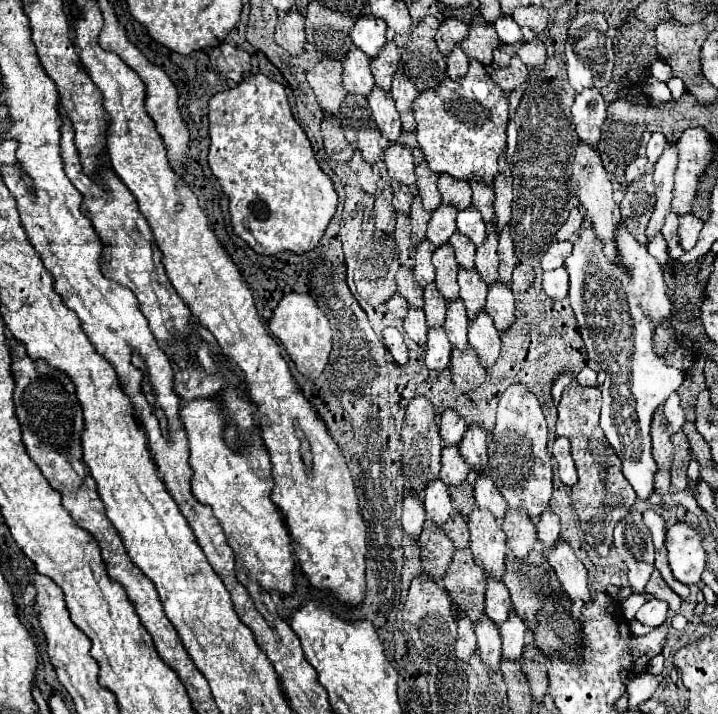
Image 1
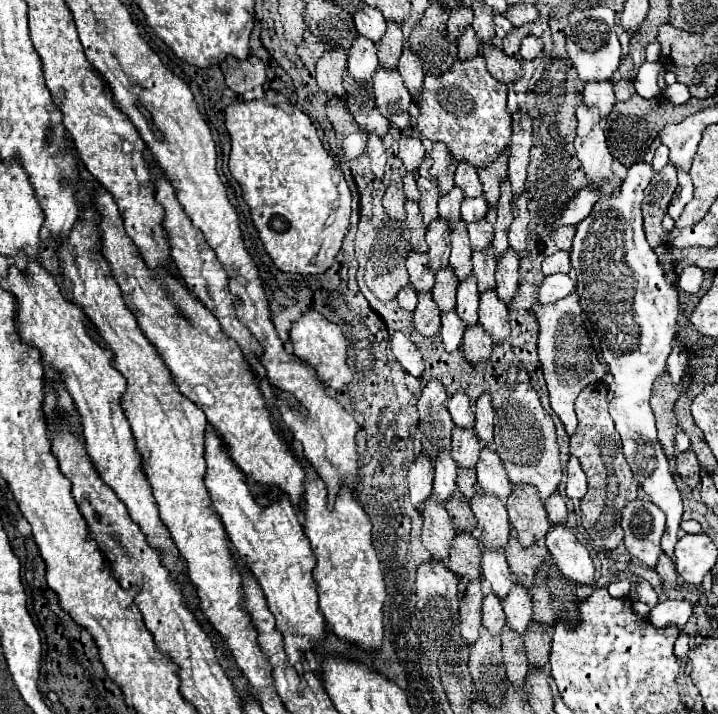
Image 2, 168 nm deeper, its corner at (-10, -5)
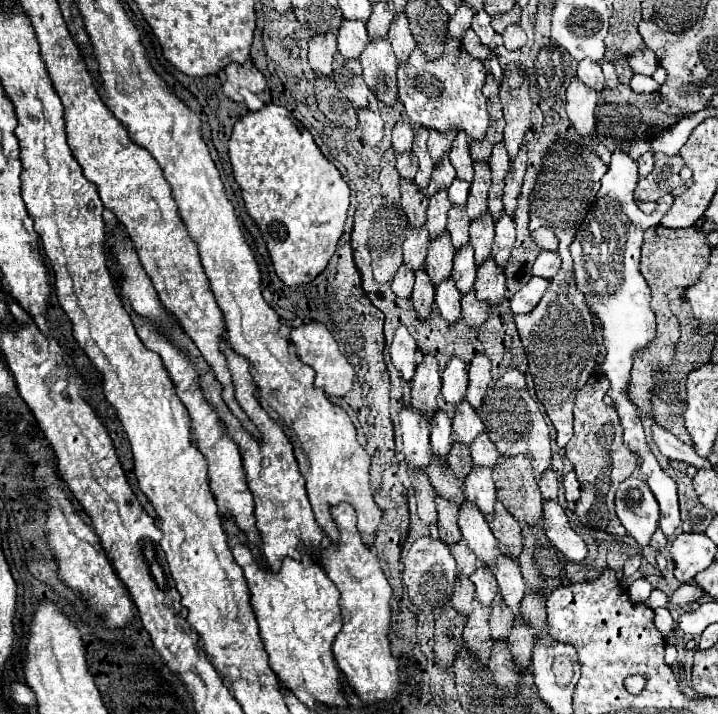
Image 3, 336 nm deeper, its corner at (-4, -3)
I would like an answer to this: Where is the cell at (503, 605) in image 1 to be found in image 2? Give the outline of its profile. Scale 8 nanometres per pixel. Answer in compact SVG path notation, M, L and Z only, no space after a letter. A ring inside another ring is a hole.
M480 548L482 556L480 556L480 570L484 580L490 582L492 590L496 596L504 598L504 594L508 594L508 590L512 588L512 572L508 568L506 556L500 550L488 550L488 548Z

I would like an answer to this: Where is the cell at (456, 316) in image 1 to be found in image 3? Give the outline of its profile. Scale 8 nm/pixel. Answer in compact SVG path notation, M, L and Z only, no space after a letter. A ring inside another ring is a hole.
M464 246L454 256L454 268L452 268L452 280L456 282L456 288L460 294L466 294L472 290L476 278L476 264L474 264L474 250L470 246Z

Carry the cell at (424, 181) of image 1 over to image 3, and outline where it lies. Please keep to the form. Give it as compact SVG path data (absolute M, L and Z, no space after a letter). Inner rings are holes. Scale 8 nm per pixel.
M434 130L430 132L430 138L428 138L428 152L430 152L430 156L432 156L432 160L434 160L436 164L440 164L442 158L444 158L444 154L450 152L450 146L452 146L454 138L456 138L454 130L450 130L450 132L446 132L446 134L434 132Z

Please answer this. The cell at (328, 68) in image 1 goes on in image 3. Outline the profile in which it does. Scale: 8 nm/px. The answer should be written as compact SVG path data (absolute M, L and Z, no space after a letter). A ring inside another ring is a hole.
M332 32L314 36L310 40L308 48L308 62L312 70L320 76L330 76L332 74L332 62L336 54L336 36Z

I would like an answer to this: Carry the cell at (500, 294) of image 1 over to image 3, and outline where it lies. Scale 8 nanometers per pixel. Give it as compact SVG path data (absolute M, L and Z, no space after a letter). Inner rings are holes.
M502 212L500 220L496 222L496 238L494 238L494 244L492 244L492 258L500 268L504 268L504 264L508 262L514 240L516 240L514 222L506 212Z

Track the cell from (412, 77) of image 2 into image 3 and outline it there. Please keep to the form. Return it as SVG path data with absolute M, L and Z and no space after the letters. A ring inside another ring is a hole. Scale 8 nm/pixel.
M398 14L390 26L390 32L388 32L388 40L392 44L392 50L398 58L398 64L406 64L410 52L414 52L416 48L416 42L410 34L410 28L408 28L408 18L404 14Z

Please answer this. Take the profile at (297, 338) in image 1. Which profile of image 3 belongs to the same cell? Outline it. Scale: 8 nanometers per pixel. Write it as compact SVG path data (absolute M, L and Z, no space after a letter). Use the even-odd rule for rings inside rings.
M308 322L308 324L302 324L298 328L294 328L290 332L290 342L296 346L296 352L298 352L298 358L312 366L316 370L316 380L314 384L318 388L322 388L326 394L332 394L332 396L344 396L354 380L356 380L356 372L354 368L350 366L350 362L342 356L342 352L338 350L338 344L334 340L334 336L330 334L330 330L324 326L324 324L318 324L318 322Z

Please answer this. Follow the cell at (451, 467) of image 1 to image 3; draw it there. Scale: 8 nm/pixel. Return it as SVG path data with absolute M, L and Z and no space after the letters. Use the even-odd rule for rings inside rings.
M466 400L460 402L456 406L456 414L454 414L454 420L452 420L454 440L470 446L482 432L484 432L484 426L482 426L482 420L478 418L478 414L474 412L474 408Z

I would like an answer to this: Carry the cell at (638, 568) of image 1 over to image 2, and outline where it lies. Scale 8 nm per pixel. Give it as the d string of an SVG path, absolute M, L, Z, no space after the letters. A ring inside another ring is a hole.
M644 494L622 508L626 550L650 568L656 566L656 560L662 554L660 538L664 534L664 524L664 512Z

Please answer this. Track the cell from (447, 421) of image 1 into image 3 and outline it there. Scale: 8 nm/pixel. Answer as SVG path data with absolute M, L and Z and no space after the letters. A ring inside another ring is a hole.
M452 358L442 372L444 402L452 406L460 404L466 396L466 388L468 388L468 366L462 360Z

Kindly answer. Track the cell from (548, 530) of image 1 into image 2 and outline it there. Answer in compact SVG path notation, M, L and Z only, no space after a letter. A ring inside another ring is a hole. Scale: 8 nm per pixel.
M554 492L550 498L546 498L544 506L546 506L546 512L548 512L552 524L556 524L556 522L564 524L566 522L566 514L568 514L566 504L564 504L564 498L558 492Z

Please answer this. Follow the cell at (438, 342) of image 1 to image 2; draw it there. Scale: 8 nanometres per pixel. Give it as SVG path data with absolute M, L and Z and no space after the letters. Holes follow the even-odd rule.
M450 310L450 312L442 314L442 330L440 330L440 334L442 334L444 348L448 352L458 350L464 330L466 330L466 326L464 326L462 318L456 314L456 310Z

